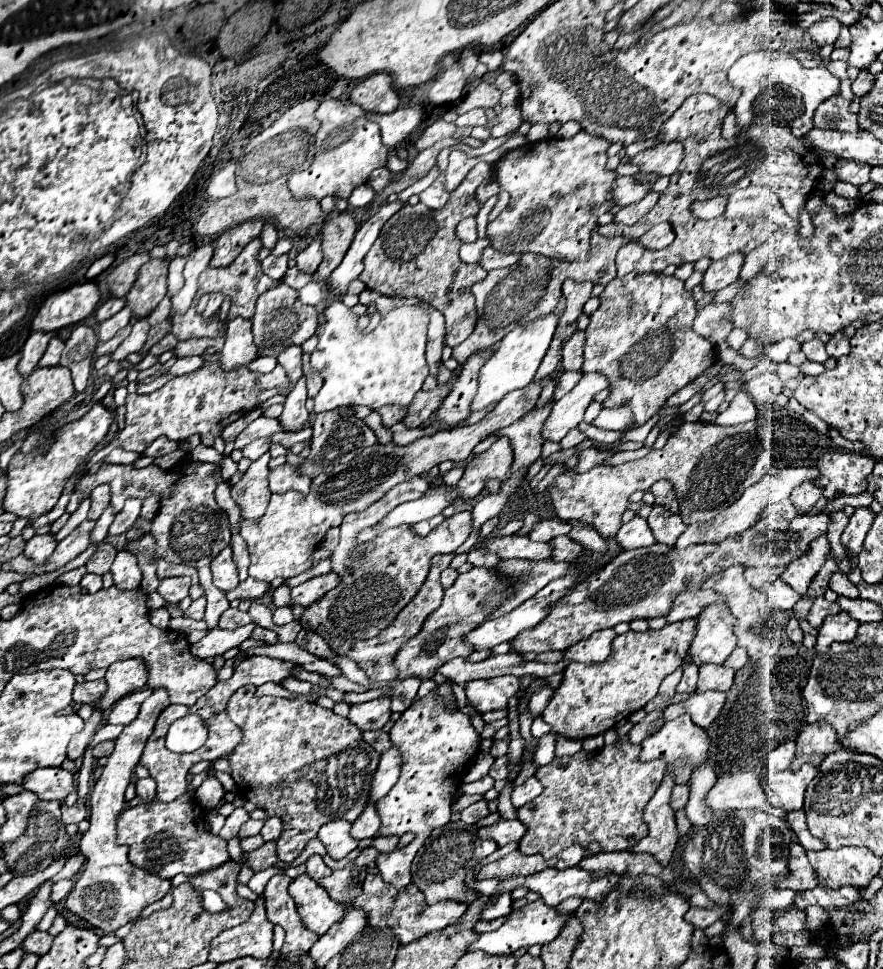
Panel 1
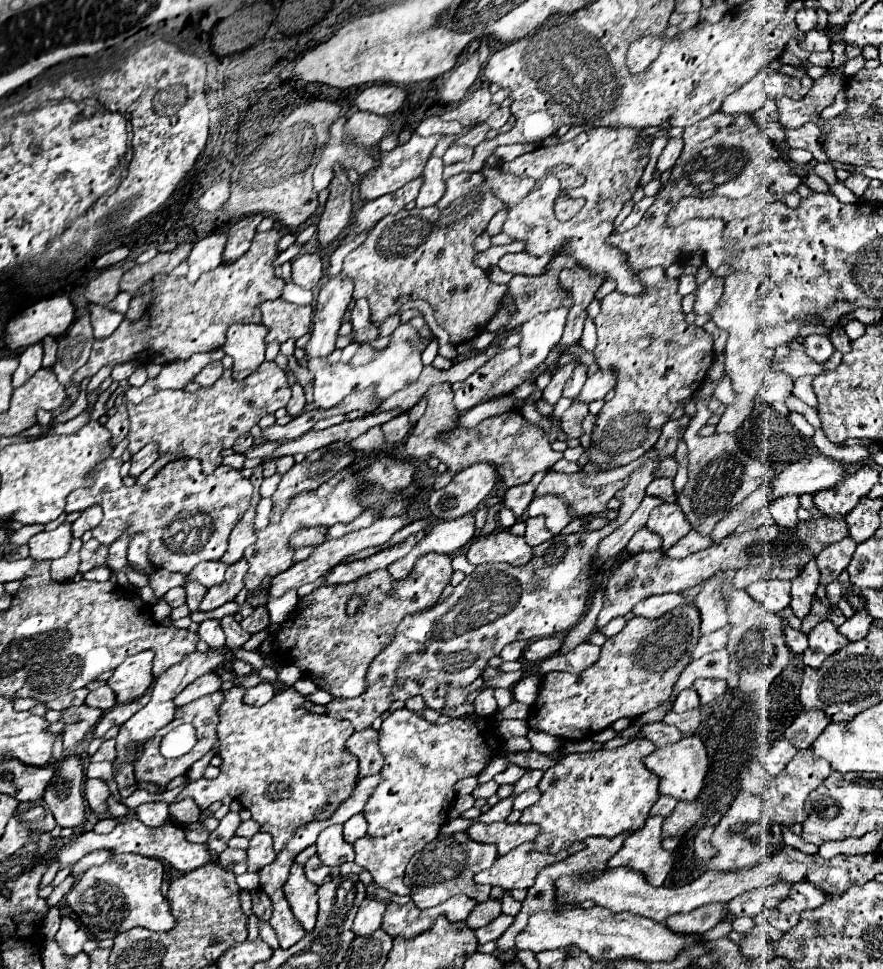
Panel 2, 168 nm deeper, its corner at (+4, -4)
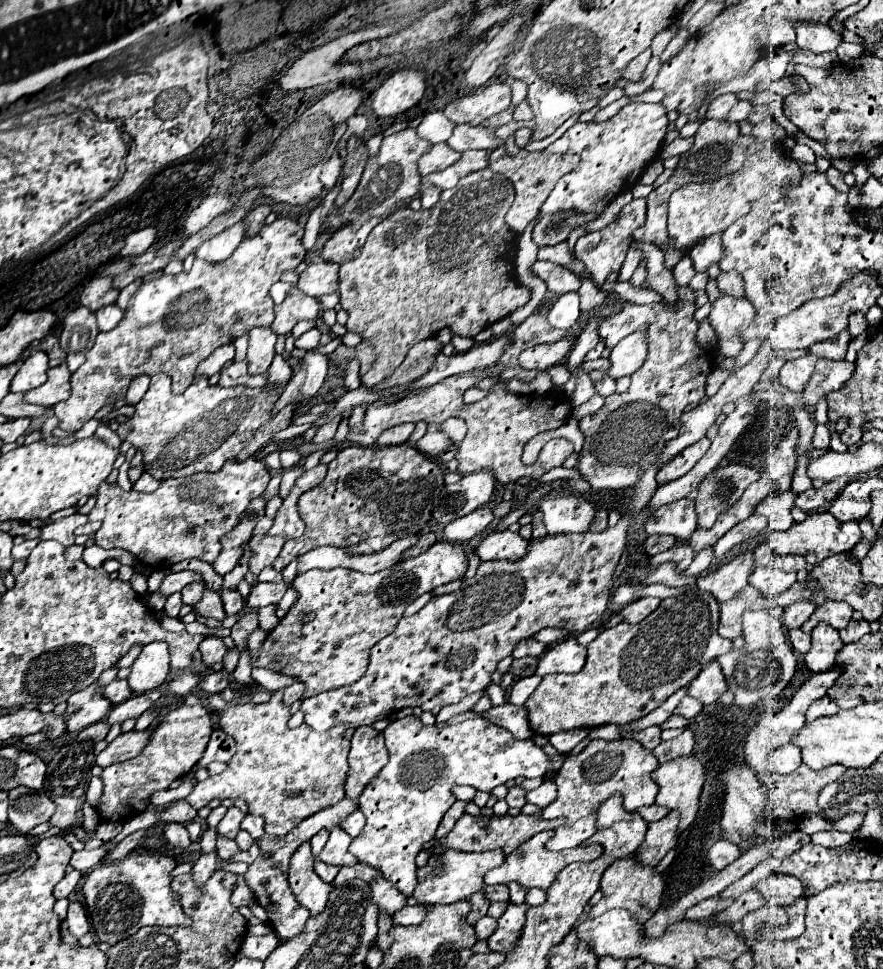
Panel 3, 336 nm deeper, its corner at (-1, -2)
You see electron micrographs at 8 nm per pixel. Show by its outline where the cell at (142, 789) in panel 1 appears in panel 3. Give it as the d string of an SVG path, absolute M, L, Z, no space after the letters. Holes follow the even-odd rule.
M169 823L169 825L165 827L165 839L167 839L173 847L183 847L183 849L187 849L187 847L191 845L191 839L189 839L187 829L185 829L183 825L179 825L179 823Z

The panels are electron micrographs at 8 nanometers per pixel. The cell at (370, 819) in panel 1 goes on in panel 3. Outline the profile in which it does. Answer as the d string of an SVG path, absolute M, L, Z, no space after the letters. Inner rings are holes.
M355 809L347 819L343 819L341 829L345 829L351 837L357 837L361 833L363 825L365 825L365 817L363 817L363 813L359 809Z

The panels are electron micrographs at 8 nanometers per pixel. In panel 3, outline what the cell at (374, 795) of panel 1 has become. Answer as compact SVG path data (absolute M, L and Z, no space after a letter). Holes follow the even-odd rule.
M343 799L343 801L339 801L337 805L333 805L333 807L325 809L325 811L319 811L319 813L307 817L307 819L301 821L297 827L293 827L293 829L289 831L289 835L277 837L277 835L267 835L267 833L263 833L263 835L257 839L257 845L259 845L261 853L259 853L259 857L255 859L255 863L249 865L249 869L247 869L247 873L245 873L245 883L247 883L249 889L253 891L255 901L267 911L273 931L275 931L283 941L287 941L287 939L299 935L299 933L303 931L307 919L309 919L309 911L307 911L305 907L301 907L301 905L295 901L295 897L293 897L293 893L291 893L291 889L289 889L287 869L289 869L289 859L291 859L291 855L295 853L295 849L297 849L301 843L309 841L309 839L311 839L315 833L319 833L321 829L329 829L329 827L333 829L333 827L337 827L347 815L351 815L351 811L355 811L355 807L357 807L357 803L351 803L349 799Z

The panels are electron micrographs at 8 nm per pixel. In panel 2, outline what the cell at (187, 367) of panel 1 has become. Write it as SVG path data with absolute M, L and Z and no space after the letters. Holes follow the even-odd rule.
M212 361L212 363L208 363L196 377L194 377L194 383L198 383L198 385L202 385L202 387L206 387L206 385L212 385L220 375L222 375L222 363L220 361Z

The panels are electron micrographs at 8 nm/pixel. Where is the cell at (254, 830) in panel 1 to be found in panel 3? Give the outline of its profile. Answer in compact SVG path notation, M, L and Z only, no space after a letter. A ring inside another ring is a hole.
M247 815L241 823L241 829L245 829L253 839L259 839L265 831L263 831L263 819L261 817L255 817L255 815Z

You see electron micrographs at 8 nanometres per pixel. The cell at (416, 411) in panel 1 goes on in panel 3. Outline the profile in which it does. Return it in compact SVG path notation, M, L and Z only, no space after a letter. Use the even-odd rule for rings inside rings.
M401 423L401 425L395 425L395 427L387 429L387 431L383 431L383 433L379 435L379 439L375 441L375 445L379 445L379 447L401 445L401 443L405 443L405 441L409 439L409 435L413 433L413 429L415 429L415 423Z

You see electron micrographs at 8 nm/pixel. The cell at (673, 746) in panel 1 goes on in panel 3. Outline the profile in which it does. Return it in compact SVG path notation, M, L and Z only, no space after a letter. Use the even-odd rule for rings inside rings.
M695 755L681 757L663 763L651 773L651 777L659 785L655 805L679 811L679 833L685 831L693 823L699 809L699 795L705 781L701 761Z

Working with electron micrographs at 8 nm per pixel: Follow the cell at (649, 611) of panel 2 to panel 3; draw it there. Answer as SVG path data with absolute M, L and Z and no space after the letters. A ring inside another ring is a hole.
M643 597L643 599L637 599L637 601L629 603L629 605L625 605L619 611L619 615L623 617L623 623L635 625L635 623L641 623L649 613L653 613L655 607L659 607L659 599L655 599L655 597Z

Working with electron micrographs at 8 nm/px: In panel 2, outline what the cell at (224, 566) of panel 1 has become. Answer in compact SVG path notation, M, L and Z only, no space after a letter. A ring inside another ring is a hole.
M206 561L206 563L198 563L188 577L196 579L198 583L202 583L204 587L210 589L214 585L222 585L226 569L228 569L228 565L222 561Z

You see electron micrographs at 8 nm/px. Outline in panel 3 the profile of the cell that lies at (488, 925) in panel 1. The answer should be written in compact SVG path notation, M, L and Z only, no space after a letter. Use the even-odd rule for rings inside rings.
M509 903L507 911L499 919L497 931L487 939L491 951L501 951L501 953L513 951L515 939L519 939L519 931L523 929L523 923L525 923L527 909L529 909L527 903L523 903L523 905Z

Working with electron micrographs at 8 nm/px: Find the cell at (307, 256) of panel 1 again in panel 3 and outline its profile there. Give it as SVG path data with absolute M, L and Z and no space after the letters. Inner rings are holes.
M311 263L299 277L299 289L305 295L319 299L327 293L337 293L339 289L339 265L337 263Z

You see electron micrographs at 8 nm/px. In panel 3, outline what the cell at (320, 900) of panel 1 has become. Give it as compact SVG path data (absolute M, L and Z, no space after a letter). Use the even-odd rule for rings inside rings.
M303 843L291 857L289 867L289 885L295 899L311 911L311 915L319 915L329 899L333 885L325 883L313 871L315 857L311 855L311 843Z

